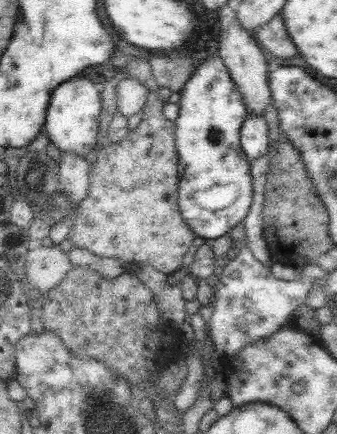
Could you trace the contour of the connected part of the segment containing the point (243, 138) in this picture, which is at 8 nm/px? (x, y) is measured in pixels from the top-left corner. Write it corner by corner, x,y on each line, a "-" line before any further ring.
248,114
240,131
240,145
250,165
253,160
268,154
270,140
266,119
259,114

